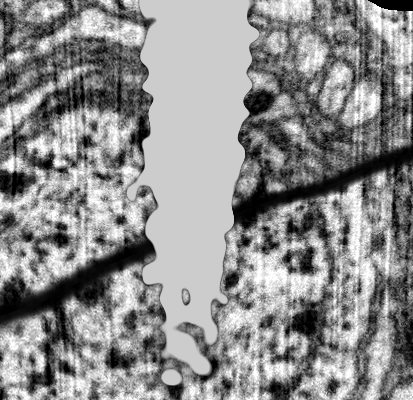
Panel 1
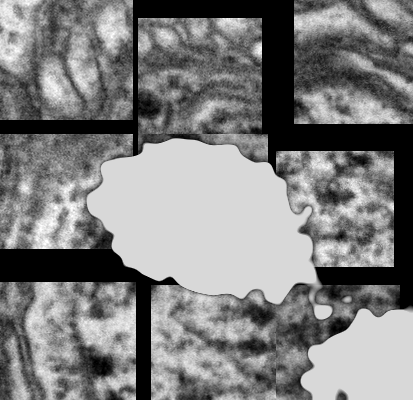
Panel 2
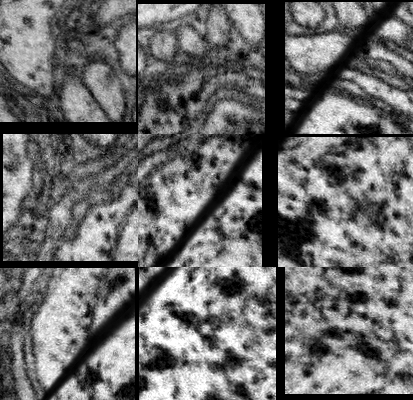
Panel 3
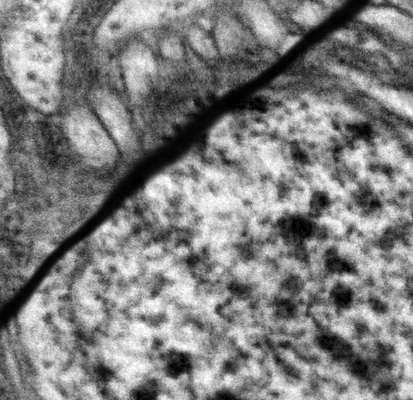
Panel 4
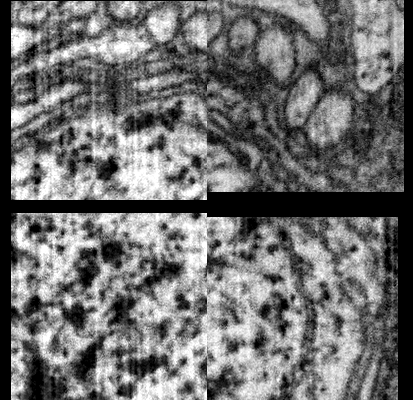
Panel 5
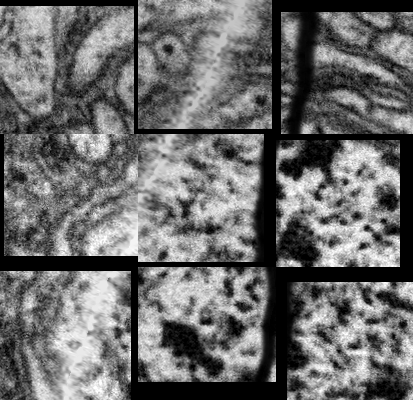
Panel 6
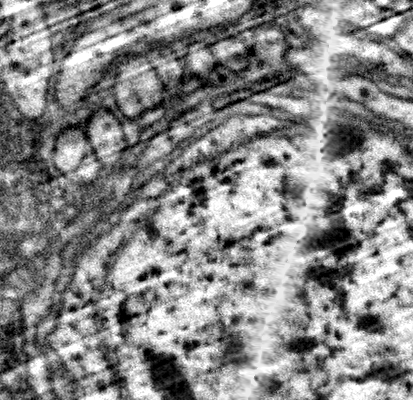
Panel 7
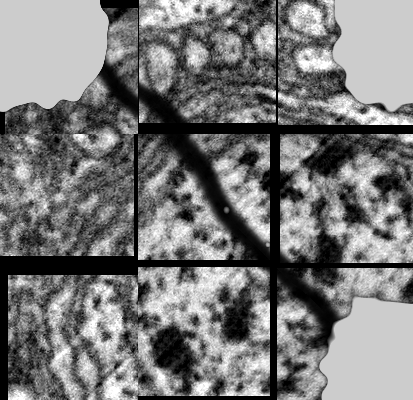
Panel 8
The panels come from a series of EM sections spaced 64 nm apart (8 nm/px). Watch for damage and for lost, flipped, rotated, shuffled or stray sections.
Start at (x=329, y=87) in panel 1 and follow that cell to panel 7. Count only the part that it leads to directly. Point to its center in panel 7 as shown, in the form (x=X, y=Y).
(x=104, y=132)

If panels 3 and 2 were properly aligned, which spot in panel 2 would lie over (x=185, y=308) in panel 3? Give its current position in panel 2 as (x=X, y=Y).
(x=218, y=337)

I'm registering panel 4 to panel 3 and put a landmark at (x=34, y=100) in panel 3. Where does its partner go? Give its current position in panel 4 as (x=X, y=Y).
(x=32, y=115)

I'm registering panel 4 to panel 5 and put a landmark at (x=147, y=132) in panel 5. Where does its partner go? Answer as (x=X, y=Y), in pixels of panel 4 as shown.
(x=260, y=117)

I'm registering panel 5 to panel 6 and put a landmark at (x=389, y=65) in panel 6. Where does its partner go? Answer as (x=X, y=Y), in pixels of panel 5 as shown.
(x=22, y=62)

